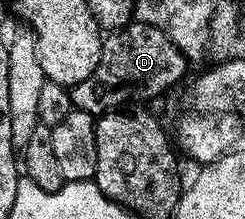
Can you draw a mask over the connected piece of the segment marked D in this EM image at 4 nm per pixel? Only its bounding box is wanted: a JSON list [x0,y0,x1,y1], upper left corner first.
[70,21,190,117]

